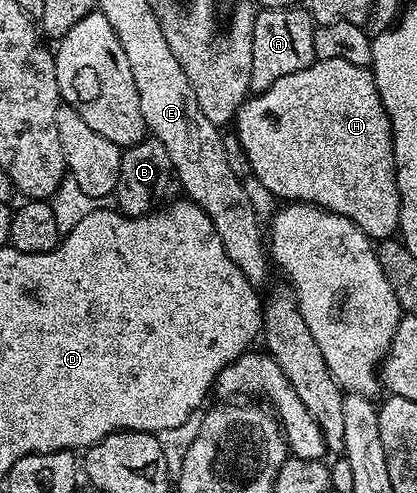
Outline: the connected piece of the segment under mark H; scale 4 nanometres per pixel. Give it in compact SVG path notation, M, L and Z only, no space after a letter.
M342 58L316 60L305 70L297 70L297 74L285 74L285 78L277 78L269 90L252 95L243 101L233 121L234 135L239 137L245 158L249 158L251 176L260 180L265 189L283 202L302 202L316 204L319 208L329 210L333 214L341 214L349 218L372 241L392 239L399 230L399 191L395 181L395 155L393 154L393 138L391 137L391 123L387 117L385 106L381 102L381 94L377 90L377 82L370 67L353 66L353 62L344 62Z

